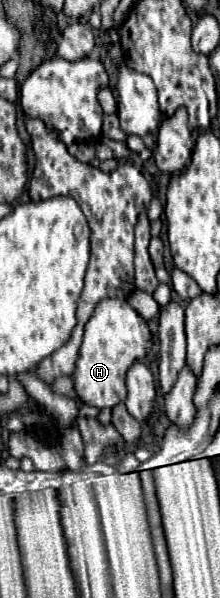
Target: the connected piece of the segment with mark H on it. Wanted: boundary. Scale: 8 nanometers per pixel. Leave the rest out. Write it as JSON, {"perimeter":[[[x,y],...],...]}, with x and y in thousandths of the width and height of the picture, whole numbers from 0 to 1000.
{"perimeter":[[[559,498],[468,502],[432,512],[414,532],[395,535],[377,572],[359,582],[359,605],[341,605],[332,645],[350,666],[450,686],[514,682],[568,669],[568,625],[614,602],[641,602],[686,582],[686,555],[668,538],[577,508]]]}

